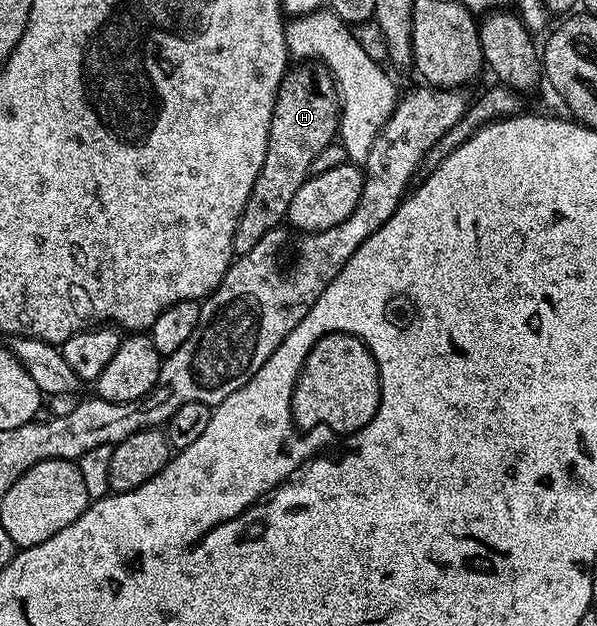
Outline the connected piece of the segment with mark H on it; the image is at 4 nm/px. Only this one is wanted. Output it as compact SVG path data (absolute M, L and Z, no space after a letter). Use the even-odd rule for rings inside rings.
M304 64L300 71L289 69L280 82L276 93L276 103L270 124L268 151L262 164L262 172L258 172L258 180L254 180L254 188L250 192L250 200L246 200L246 208L242 208L242 216L238 220L238 228L234 232L232 253L239 256L250 252L266 232L277 229L287 219L290 200L294 200L294 192L302 188L302 184L312 174L314 156L322 152L337 137L340 128L340 103L336 93L336 81L326 67L319 64Z

